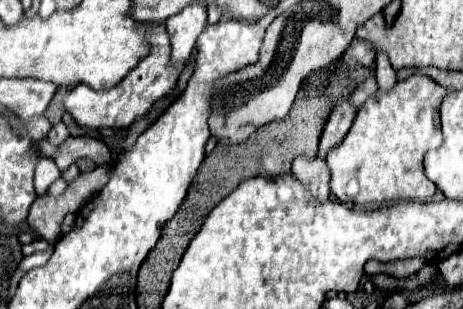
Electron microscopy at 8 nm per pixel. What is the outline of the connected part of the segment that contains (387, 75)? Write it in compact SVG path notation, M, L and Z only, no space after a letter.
M377 53L375 61L377 61L377 73L375 73L377 85L379 85L381 91L387 91L397 83L397 71L391 67L389 59L385 57L385 53Z

